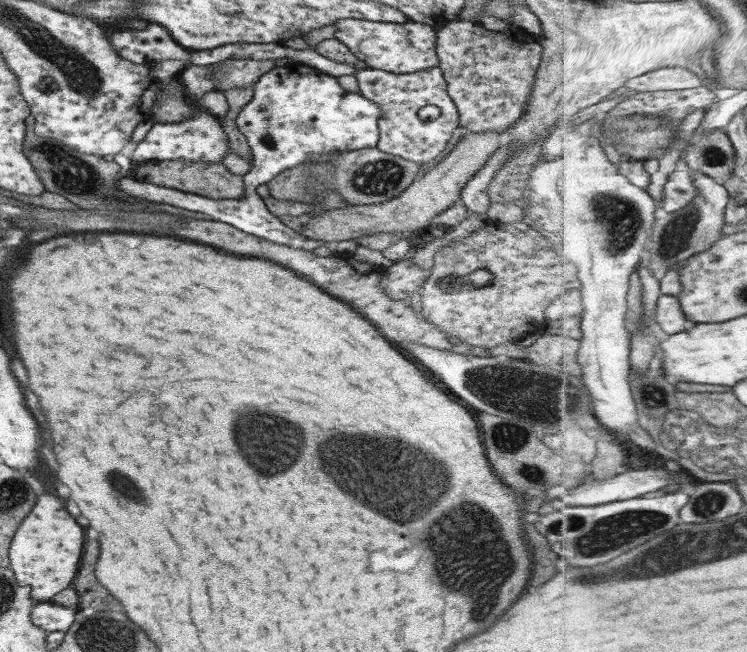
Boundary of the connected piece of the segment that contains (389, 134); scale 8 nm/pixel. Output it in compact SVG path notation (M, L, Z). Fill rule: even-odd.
M439 66L410 74L394 74L380 69L360 69L354 75L358 80L359 93L379 104L383 111L378 121L377 142L377 147L382 152L424 164L424 167L444 153L455 128L460 124L455 102L447 93L447 82ZM428 104L438 106L441 110L435 120L424 121L418 117L418 110Z

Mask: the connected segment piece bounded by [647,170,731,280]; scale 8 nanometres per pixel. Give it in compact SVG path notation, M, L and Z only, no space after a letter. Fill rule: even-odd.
M692 170L692 172L700 188L700 198L677 213L661 214L652 233L647 256L651 262L651 269L660 280L670 271L676 271L678 262L684 263L695 254L706 252L716 244L716 241L725 237L722 230L727 225L727 210L731 196L727 184L716 182L712 176L700 170Z

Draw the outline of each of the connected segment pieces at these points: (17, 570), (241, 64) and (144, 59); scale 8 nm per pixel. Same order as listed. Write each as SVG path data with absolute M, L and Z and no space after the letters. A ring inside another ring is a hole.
M42 494L32 508L30 516L26 518L18 532L12 538L10 546L10 568L14 572L14 578L20 586L32 588L31 597L38 602L50 600L54 594L68 588L68 584L74 580L78 572L78 562L82 556L82 544L84 544L84 530L76 520L66 512L64 502L56 496Z
M229 58L228 62L220 62L222 66L214 68L214 76L220 80L217 90L224 92L231 88L254 86L257 80L279 62L274 59L254 60Z
M150 24L146 30L122 30L109 38L116 52L134 64L152 66L167 60L190 60L196 52L184 50L163 26Z

